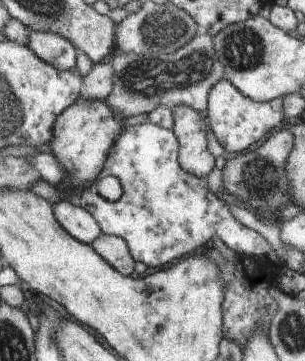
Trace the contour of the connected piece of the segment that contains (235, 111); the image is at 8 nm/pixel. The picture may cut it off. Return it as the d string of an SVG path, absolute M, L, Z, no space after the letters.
M222 80L209 93L208 119L210 128L227 152L241 153L251 145L261 141L271 129L278 127L284 120L283 99L276 98L269 102L257 102L245 96L231 81Z

